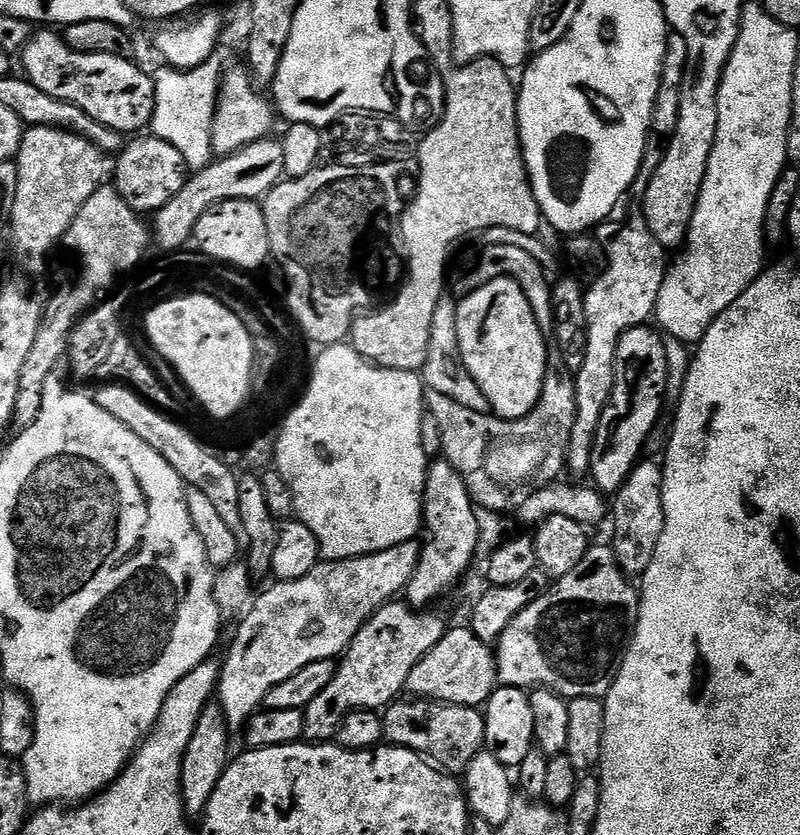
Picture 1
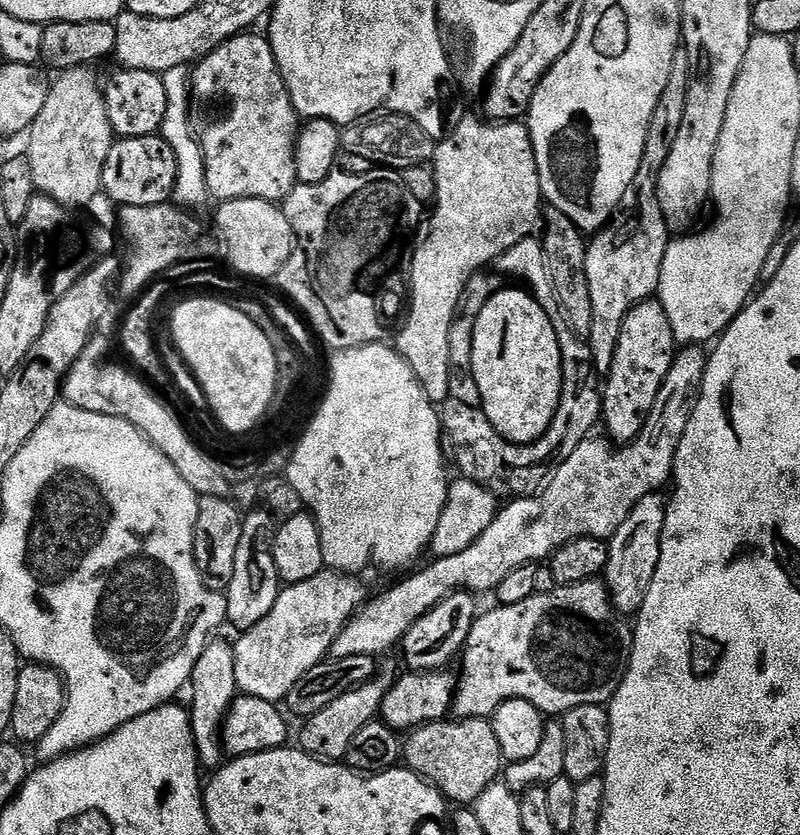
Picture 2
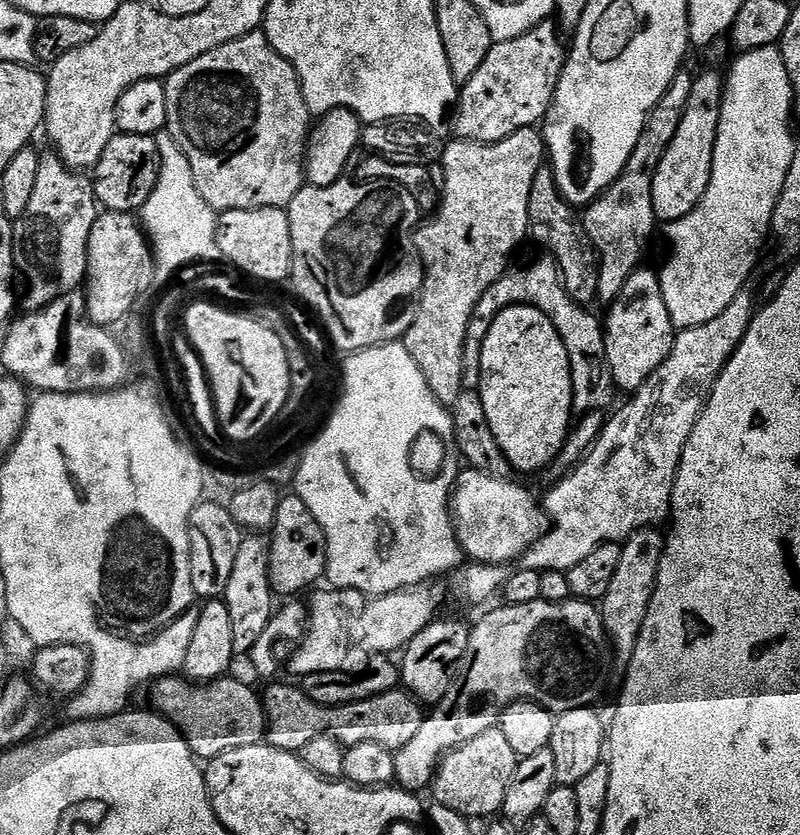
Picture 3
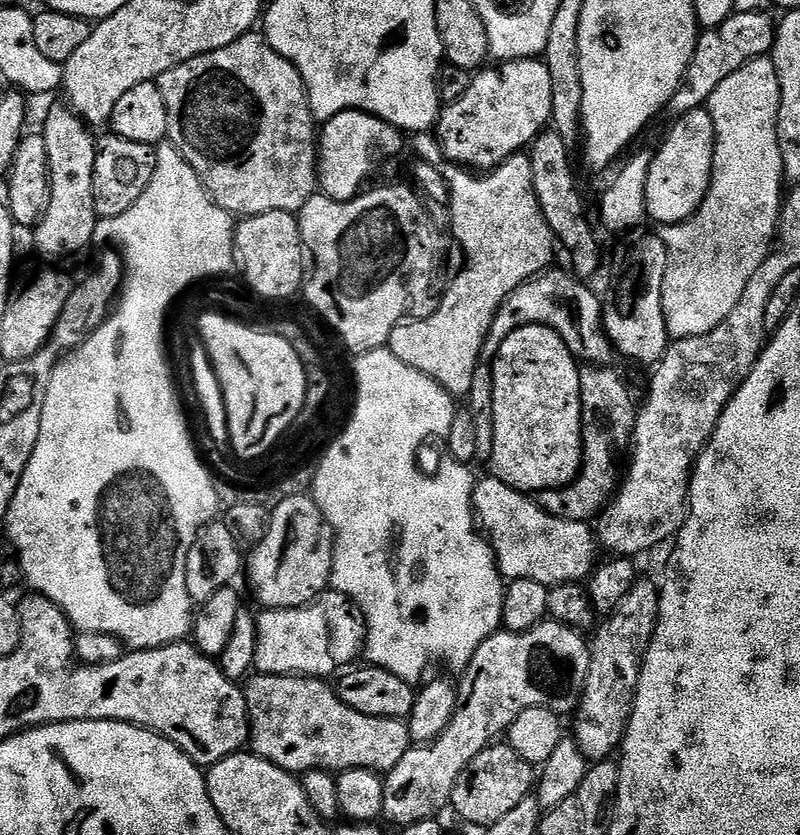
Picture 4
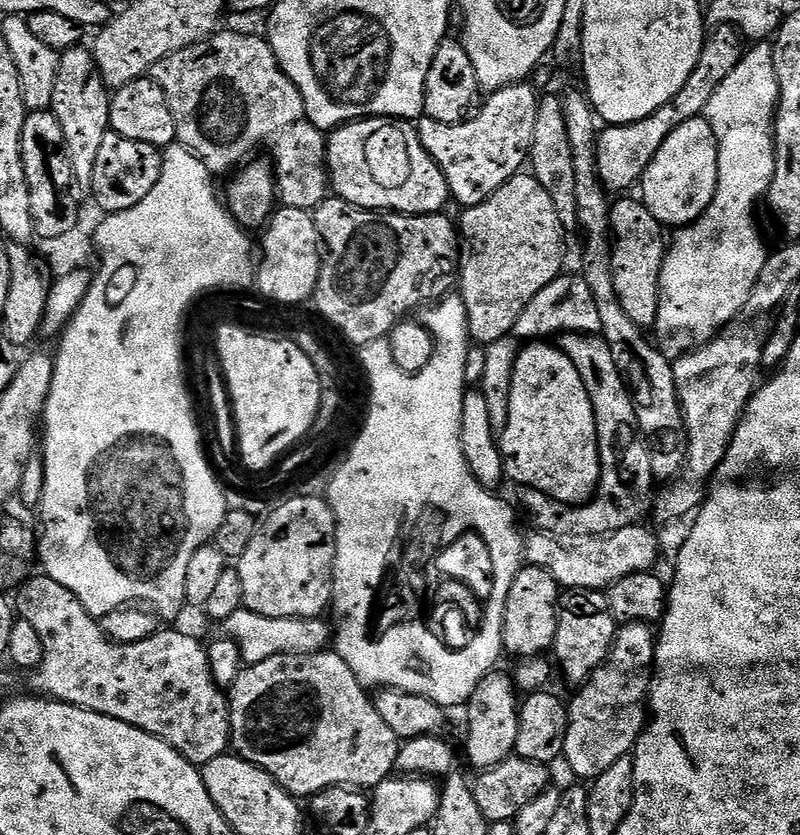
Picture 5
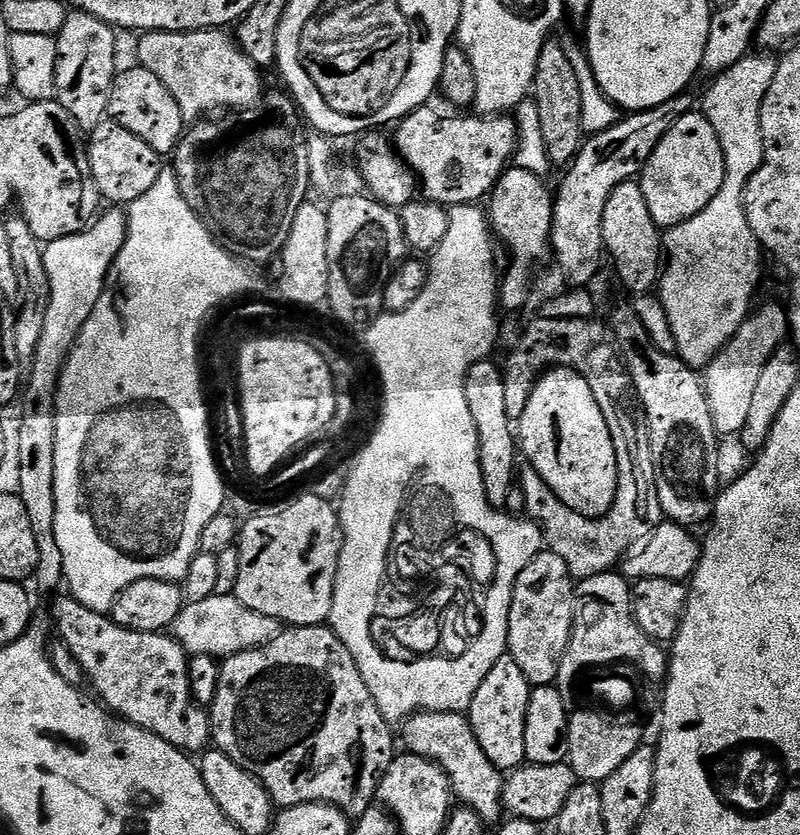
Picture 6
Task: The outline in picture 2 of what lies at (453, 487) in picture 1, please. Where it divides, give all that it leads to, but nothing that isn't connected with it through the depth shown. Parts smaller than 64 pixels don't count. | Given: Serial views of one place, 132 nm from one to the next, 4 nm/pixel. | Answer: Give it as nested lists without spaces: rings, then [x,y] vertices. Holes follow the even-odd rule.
[[[461,590],[452,593],[438,606],[434,606],[404,635],[402,649],[407,667],[413,672],[438,672],[449,667],[452,659],[459,657],[468,643],[472,623],[478,615],[478,600],[473,593]]]

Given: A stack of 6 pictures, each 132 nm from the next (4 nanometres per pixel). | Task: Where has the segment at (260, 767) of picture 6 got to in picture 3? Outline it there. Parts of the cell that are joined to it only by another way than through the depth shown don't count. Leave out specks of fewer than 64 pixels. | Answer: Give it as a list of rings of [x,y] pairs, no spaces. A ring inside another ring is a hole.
[[[272,684],[262,692],[262,699],[267,743],[283,752],[297,754],[310,742],[314,742],[314,738],[323,736],[335,736],[336,741],[344,745],[345,749],[364,742],[374,742],[375,745],[386,746],[392,753],[396,753],[418,735],[418,730],[422,730],[422,722],[426,715],[420,701],[407,690],[383,692],[369,700],[327,708],[311,700],[303,687]]]

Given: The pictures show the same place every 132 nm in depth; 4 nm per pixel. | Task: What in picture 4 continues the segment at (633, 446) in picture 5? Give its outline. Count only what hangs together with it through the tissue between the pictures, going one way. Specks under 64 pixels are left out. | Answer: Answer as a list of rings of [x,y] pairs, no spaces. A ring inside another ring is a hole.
[[[612,366],[581,367],[580,401],[584,461],[580,473],[566,487],[548,488],[538,496],[542,510],[546,510],[546,514],[554,514],[554,518],[591,521],[608,507],[619,489],[622,461],[632,447],[638,404],[637,401],[632,401],[632,392],[628,389],[627,382],[614,369]]]

